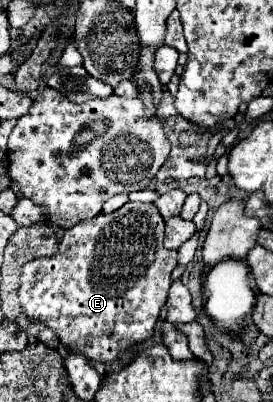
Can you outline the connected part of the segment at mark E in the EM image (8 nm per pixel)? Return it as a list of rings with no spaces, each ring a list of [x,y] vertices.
[[[126,202],[120,210],[112,212],[112,214],[98,214],[96,218],[90,218],[90,220],[84,220],[84,222],[78,222],[76,226],[68,228],[58,244],[58,252],[54,256],[48,256],[48,258],[36,258],[36,260],[30,260],[22,266],[22,274],[20,274],[20,286],[18,286],[18,300],[20,300],[20,306],[24,310],[24,314],[32,320],[32,322],[40,322],[44,326],[48,326],[50,330],[54,330],[60,338],[60,342],[70,350],[70,352],[78,352],[82,354],[84,358],[88,360],[94,360],[94,362],[114,362],[118,356],[122,356],[124,352],[128,352],[128,348],[132,348],[134,344],[144,344],[146,340],[152,338],[154,334],[154,326],[158,322],[158,316],[160,316],[160,310],[162,306],[166,304],[166,296],[168,296],[168,290],[170,290],[170,284],[172,284],[172,270],[176,268],[176,252],[174,250],[166,250],[164,244],[164,220],[158,212],[158,208],[154,204],[142,204],[142,202]]]

